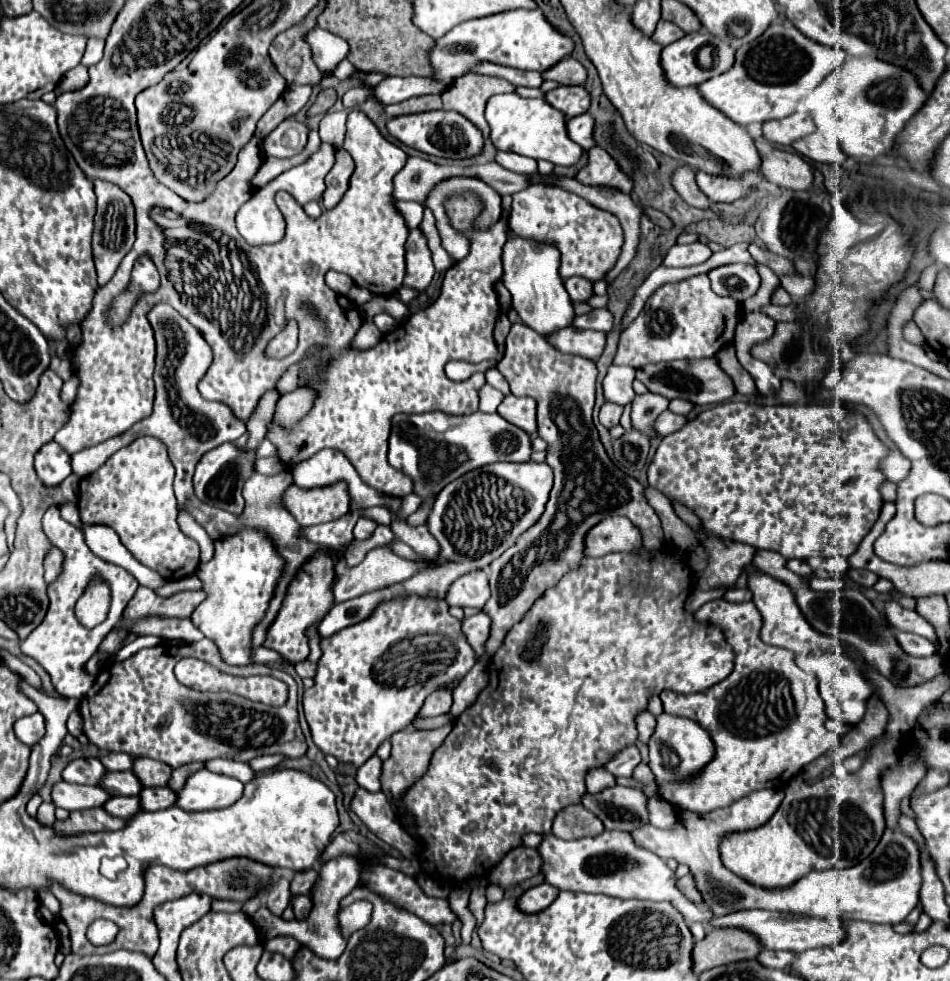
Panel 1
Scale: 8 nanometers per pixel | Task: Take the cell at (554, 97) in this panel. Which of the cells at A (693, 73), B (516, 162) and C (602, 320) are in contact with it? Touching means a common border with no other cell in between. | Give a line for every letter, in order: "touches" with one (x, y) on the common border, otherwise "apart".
A: apart
B: apart
C: apart

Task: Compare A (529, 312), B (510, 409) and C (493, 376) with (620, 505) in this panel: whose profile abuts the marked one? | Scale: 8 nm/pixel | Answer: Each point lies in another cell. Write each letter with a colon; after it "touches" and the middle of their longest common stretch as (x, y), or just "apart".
A: touches (533, 330)
B: touches (535, 406)
C: touches (505, 378)

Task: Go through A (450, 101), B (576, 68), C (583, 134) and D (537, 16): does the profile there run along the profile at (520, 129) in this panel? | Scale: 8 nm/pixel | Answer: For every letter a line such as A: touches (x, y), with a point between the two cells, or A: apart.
A: touches (485, 107)
B: apart
C: touches (573, 139)
D: apart

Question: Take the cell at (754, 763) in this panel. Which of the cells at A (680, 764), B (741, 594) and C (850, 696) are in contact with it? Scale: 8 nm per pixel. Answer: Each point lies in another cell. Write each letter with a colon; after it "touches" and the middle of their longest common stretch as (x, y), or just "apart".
A: touches (708, 735)
B: touches (735, 601)
C: touches (822, 701)

